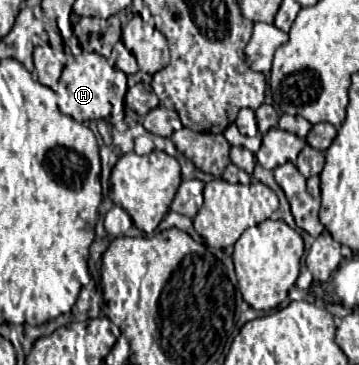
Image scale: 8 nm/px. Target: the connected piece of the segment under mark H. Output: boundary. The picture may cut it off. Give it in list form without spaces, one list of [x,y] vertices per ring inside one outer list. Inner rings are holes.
[[[81,53],[73,57],[61,73],[59,89],[57,89],[57,95],[59,95],[57,105],[63,115],[69,115],[79,123],[93,121],[93,119],[105,119],[105,117],[123,112],[126,92],[127,75],[123,71],[113,69],[107,59],[101,55]]]

